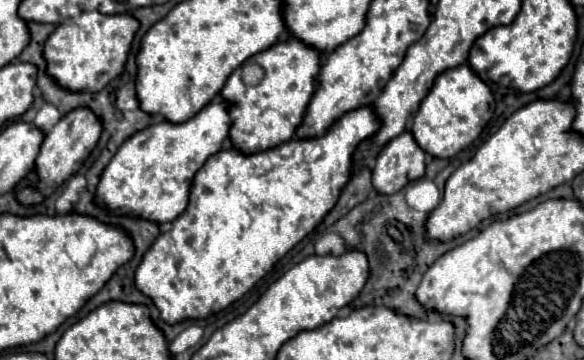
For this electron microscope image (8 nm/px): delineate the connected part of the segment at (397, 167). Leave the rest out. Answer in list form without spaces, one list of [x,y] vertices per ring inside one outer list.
[[[404,131],[376,157],[372,185],[378,193],[392,195],[420,177],[424,177],[424,151],[418,147],[412,133]]]

